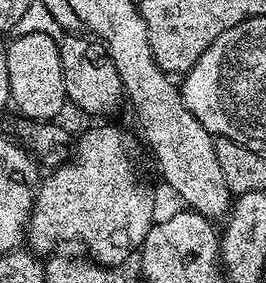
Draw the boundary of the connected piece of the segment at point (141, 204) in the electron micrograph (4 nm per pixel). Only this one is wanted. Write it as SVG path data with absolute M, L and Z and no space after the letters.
M96 125L93 129L88 129L80 137L80 154L73 156L71 159L55 166L51 170L52 174L45 176L41 180L36 190L36 200L32 202L32 211L28 214L28 224L26 226L26 245L31 252L37 255L52 255L63 245L81 245L85 249L87 256L91 258L95 264L105 267L120 267L120 264L127 259L128 256L135 254L141 248L148 234L148 229L154 224L156 213L156 197L152 194L152 189L146 182L140 181L140 177L136 174L136 165L128 158L128 153L124 150L124 137L120 134L120 129L116 125Z

